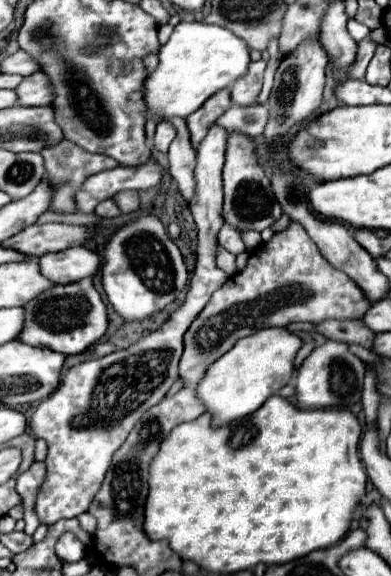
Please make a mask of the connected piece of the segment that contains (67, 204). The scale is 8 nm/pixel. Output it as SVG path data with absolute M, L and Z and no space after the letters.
M66 139L60 141L58 145L42 149L42 157L44 157L44 167L48 173L48 179L52 181L52 185L56 185L56 195L54 195L50 211L58 211L58 213L72 213L74 211L74 193L78 191L78 187L84 183L84 179L88 175L118 167L118 163L114 159L110 159L106 155L88 153L86 149L80 149L78 145L72 145L72 141L66 141Z

